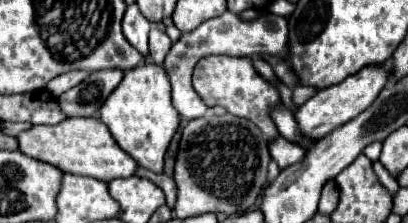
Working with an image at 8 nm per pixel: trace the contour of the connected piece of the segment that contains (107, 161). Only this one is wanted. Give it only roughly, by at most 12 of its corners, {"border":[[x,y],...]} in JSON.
{"border":[[97,117],[17,135],[63,173],[113,181],[137,163]]}

